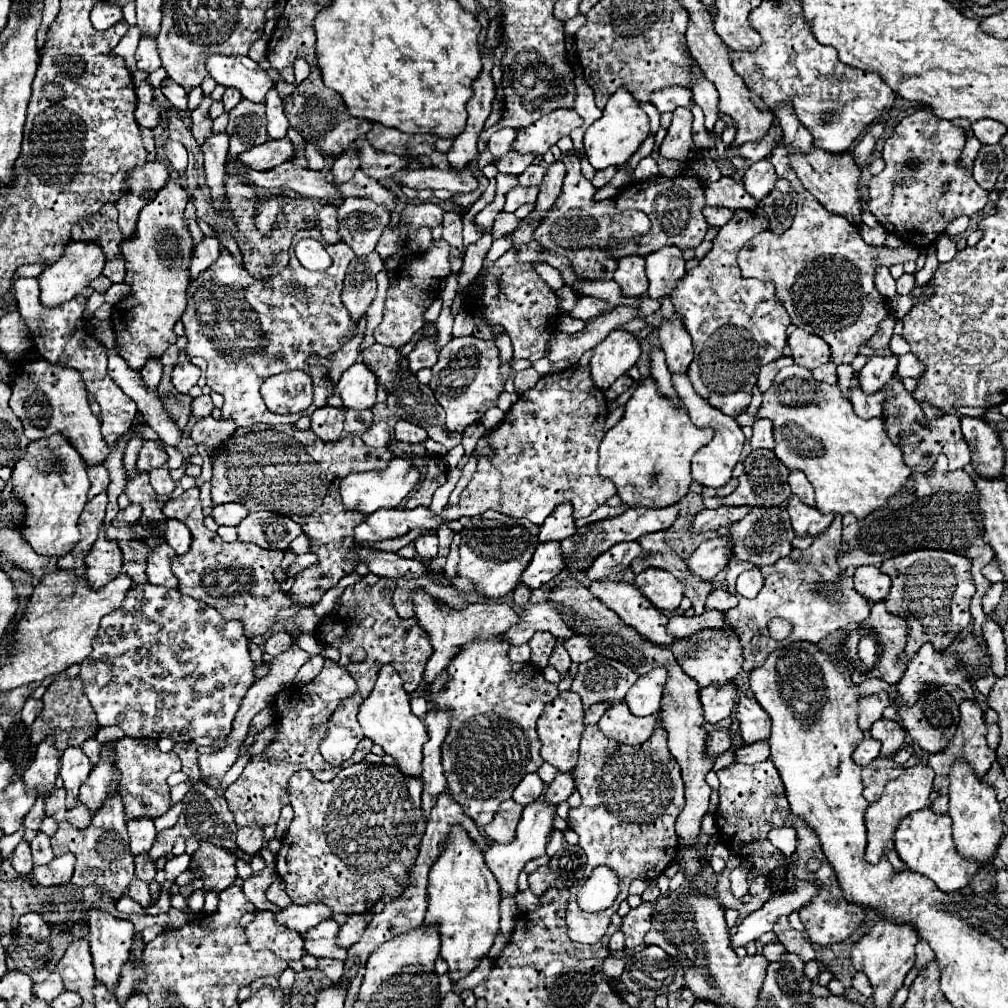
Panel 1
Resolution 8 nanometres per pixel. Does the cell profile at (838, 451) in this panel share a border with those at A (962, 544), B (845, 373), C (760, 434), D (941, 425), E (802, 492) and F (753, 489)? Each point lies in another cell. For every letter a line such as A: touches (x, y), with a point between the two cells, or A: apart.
A: touches (874, 510)
B: touches (842, 392)
C: touches (772, 429)
D: touches (897, 446)
E: touches (809, 482)
F: touches (780, 461)

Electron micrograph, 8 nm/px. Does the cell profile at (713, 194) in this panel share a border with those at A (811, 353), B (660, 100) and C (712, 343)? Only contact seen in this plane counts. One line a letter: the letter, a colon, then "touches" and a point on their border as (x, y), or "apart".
A: apart
B: apart
C: touches (746, 210)

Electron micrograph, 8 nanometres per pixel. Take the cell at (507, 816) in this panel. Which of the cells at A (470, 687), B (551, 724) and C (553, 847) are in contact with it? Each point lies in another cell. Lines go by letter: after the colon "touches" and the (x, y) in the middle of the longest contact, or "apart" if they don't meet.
A: touches (496, 810)
B: apart
C: apart

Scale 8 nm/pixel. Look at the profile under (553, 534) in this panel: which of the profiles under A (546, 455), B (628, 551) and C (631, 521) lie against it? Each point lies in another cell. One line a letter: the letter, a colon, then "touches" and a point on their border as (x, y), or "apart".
A: touches (556, 506)
B: apart
C: touches (570, 536)

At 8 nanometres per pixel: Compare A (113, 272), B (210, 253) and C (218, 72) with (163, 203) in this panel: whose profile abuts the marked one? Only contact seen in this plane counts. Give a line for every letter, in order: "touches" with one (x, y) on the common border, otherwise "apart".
A: touches (125, 267)
B: touches (190, 263)
C: apart

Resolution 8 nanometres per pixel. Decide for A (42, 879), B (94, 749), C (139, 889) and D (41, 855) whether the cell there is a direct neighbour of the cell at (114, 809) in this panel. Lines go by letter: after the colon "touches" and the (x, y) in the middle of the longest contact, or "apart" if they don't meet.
A: touches (74, 862)
B: apart
C: touches (126, 885)
D: touches (52, 848)

